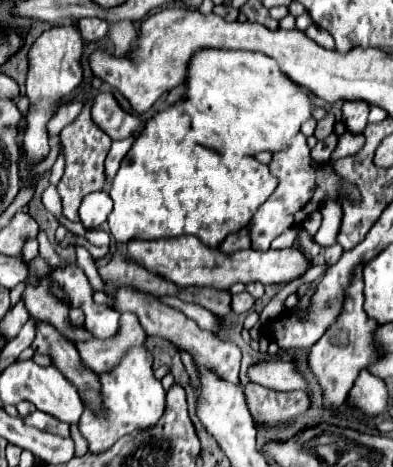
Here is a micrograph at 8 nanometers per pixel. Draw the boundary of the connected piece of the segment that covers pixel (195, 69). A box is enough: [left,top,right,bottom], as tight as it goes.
[185,50,311,156]

